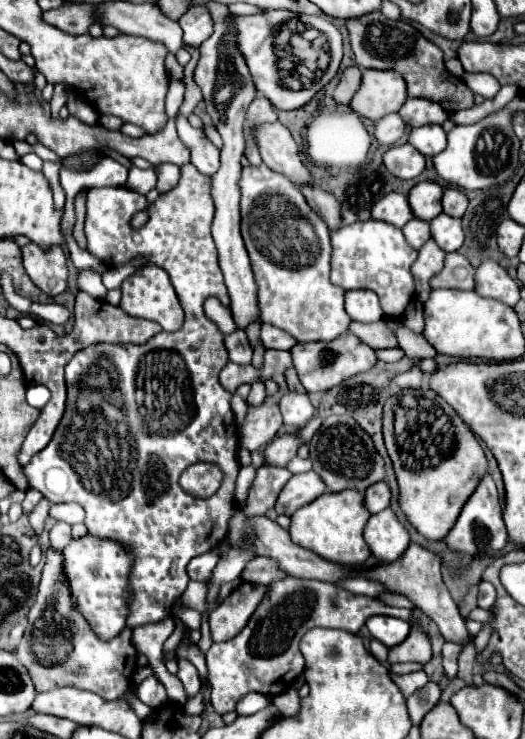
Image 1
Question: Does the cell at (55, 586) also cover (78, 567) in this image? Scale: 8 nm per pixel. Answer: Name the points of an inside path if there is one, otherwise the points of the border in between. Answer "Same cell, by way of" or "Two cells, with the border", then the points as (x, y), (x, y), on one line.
Two cells, with the border (61, 551), (63, 554), (63, 577), (67, 580), (71, 599), (91, 628)

